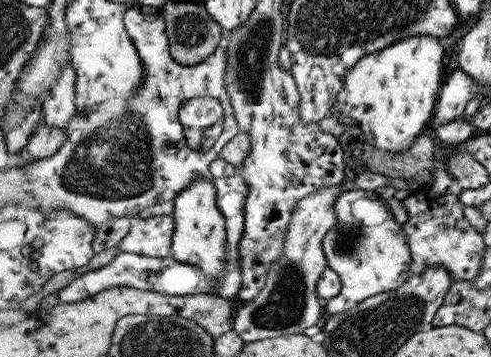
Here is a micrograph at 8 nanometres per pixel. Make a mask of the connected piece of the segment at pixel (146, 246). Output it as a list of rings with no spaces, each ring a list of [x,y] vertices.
[[[174,214],[137,217],[131,232],[120,243],[123,252],[167,258],[174,255],[177,221]]]

